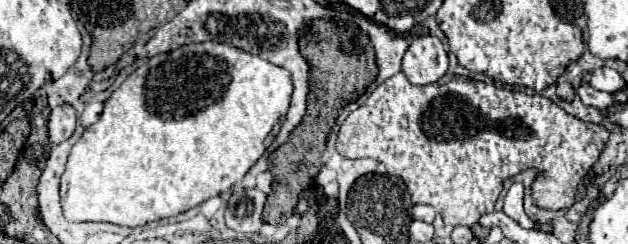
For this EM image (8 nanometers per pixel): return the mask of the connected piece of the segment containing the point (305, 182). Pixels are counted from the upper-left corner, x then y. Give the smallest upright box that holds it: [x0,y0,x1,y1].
[262,19,378,225]

